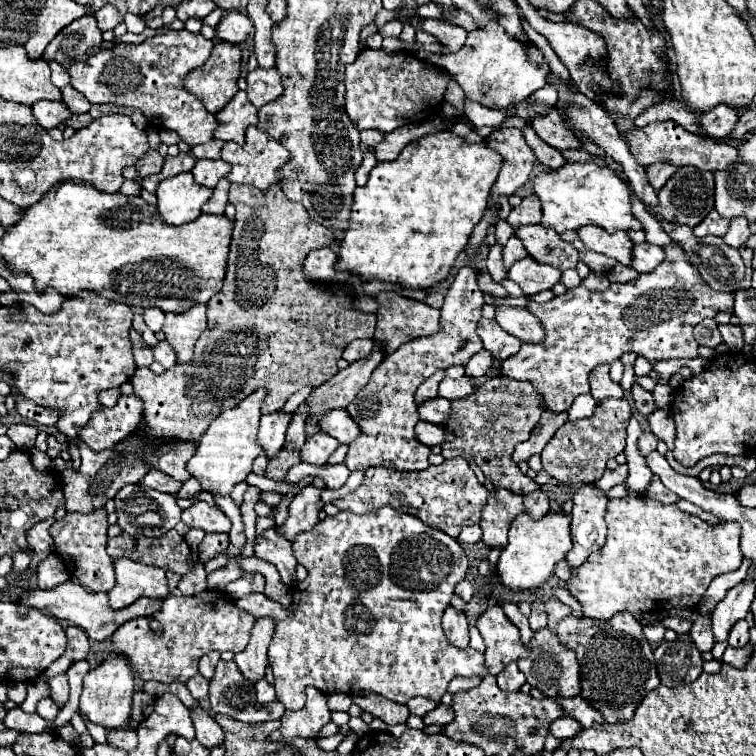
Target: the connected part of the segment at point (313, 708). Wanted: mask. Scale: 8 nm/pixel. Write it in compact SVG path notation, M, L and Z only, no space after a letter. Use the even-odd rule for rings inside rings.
M307 688L307 704L291 712L287 710L281 716L281 740L293 738L315 738L319 730L331 720L331 712L327 708L327 696L317 688Z

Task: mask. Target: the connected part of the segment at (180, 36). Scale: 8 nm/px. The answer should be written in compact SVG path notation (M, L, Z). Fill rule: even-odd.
M169 30L167 34L147 38L141 44L117 44L113 48L103 48L87 60L71 64L71 86L91 104L113 102L119 106L133 106L143 112L151 126L175 130L189 146L203 144L213 140L217 118L207 112L193 94L185 92L183 78L189 70L207 62L213 46L213 40L187 30Z

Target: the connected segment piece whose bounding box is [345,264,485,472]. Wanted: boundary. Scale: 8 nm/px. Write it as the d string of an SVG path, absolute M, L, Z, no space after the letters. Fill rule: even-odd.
M467 264L463 266L453 286L445 296L445 304L441 308L441 330L435 336L419 338L399 346L391 356L387 356L371 374L369 384L355 396L355 400L347 406L349 414L361 428L361 436L351 442L351 450L347 452L345 466L353 470L367 470L381 464L393 464L395 470L425 470L429 466L431 448L421 444L413 428L419 422L417 404L413 402L415 390L421 382L425 382L435 370L447 368L453 364L465 366L473 354L483 350L481 338L477 336L477 324L481 320L483 310L483 292L477 286L475 270Z

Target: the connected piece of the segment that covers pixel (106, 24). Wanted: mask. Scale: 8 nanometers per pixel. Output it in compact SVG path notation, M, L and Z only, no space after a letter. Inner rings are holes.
M107 4L107 6L103 6L99 12L95 12L97 16L97 24L99 24L99 30L101 32L107 32L107 30L113 30L117 24L121 24L123 22L123 16L119 16L119 12L111 6L111 4Z

